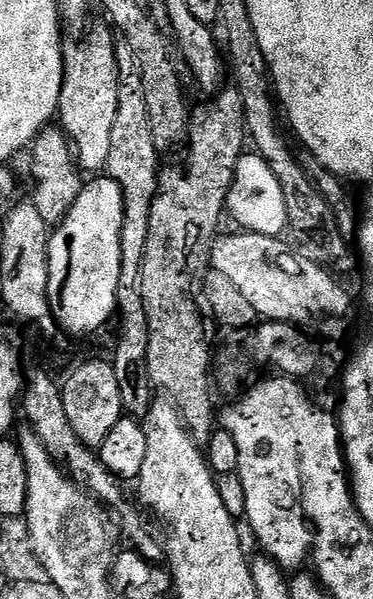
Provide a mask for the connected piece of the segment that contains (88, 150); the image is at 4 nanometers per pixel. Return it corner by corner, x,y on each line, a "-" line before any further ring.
106,27
100,28
99,31
87,30
78,39
79,43
67,42
62,49
62,92
56,119
62,130
66,132
66,138
70,140
70,146
79,168
86,173
89,171
98,173
105,168
108,161
108,149
112,146
112,125
116,125
118,88
120,86
118,55
114,52
115,36
112,34
111,28

